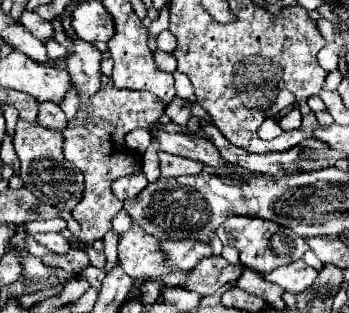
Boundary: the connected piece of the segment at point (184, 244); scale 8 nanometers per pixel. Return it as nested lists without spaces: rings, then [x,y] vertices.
[[[162,241],[162,249],[166,253],[166,261],[170,265],[178,265],[180,269],[192,269],[202,259],[212,255],[210,243],[204,241]]]

